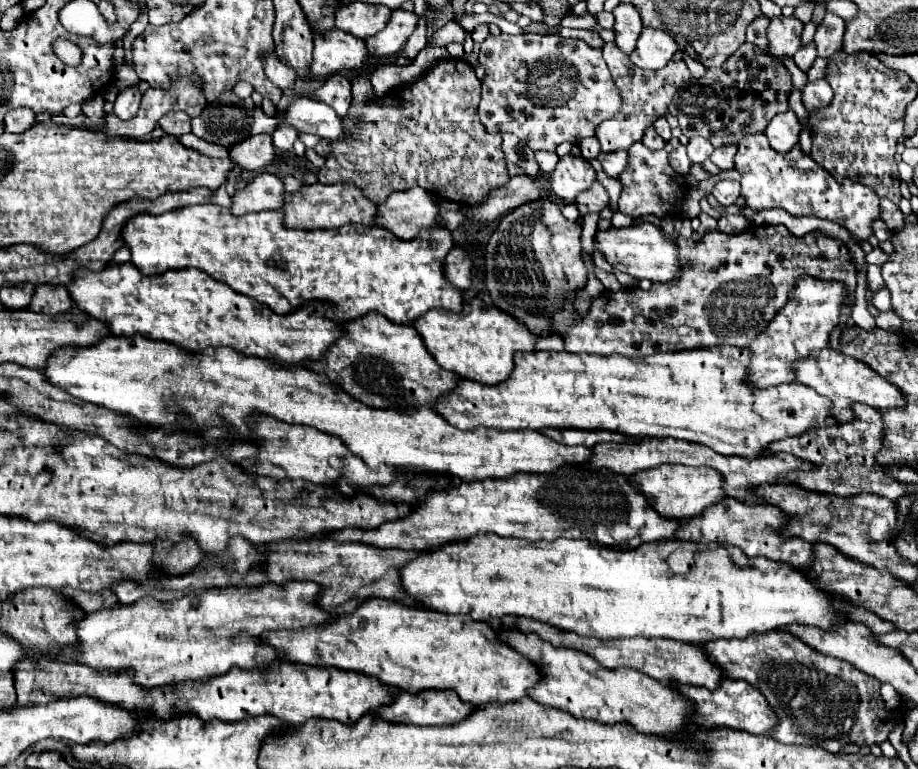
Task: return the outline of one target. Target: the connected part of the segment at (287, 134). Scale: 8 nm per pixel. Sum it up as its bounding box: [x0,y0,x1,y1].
[272,124,298,152]

